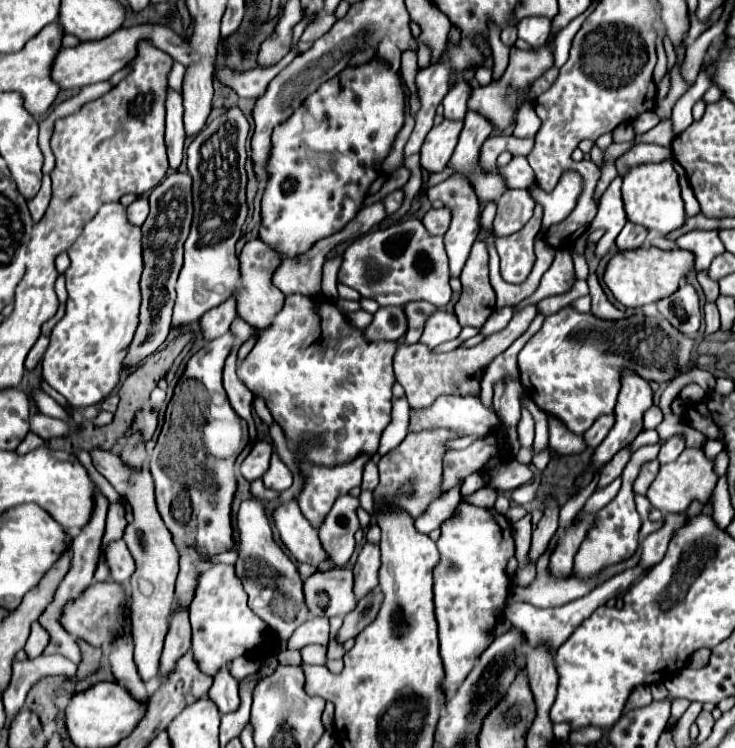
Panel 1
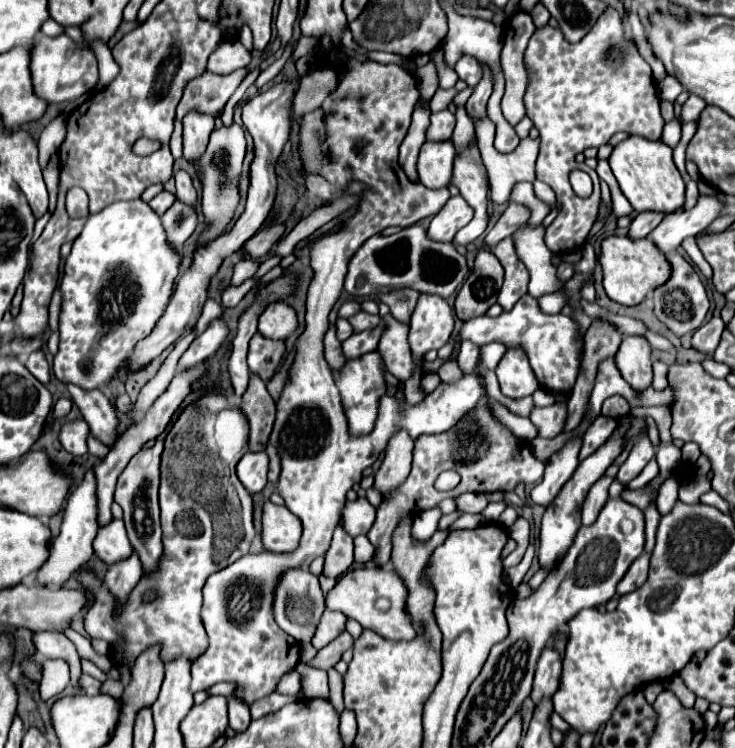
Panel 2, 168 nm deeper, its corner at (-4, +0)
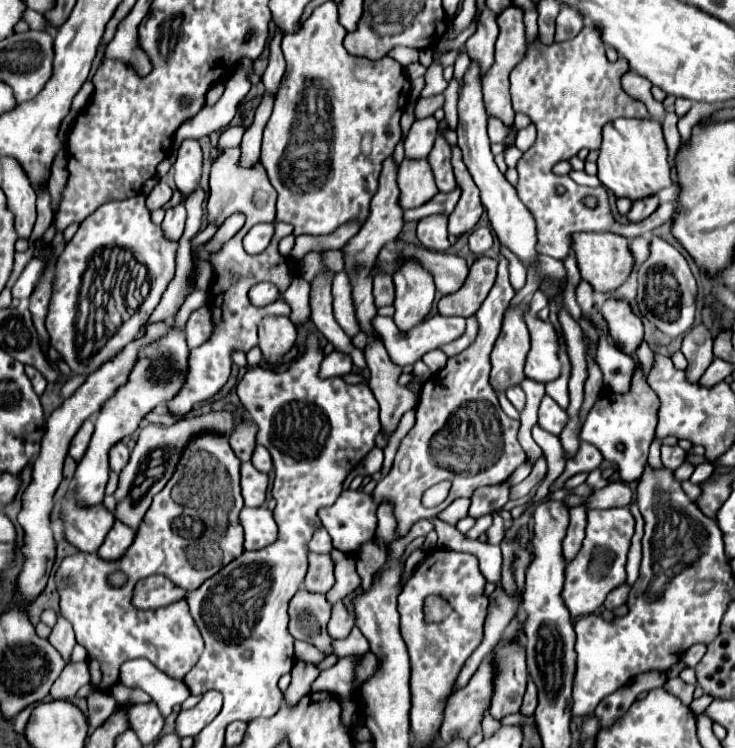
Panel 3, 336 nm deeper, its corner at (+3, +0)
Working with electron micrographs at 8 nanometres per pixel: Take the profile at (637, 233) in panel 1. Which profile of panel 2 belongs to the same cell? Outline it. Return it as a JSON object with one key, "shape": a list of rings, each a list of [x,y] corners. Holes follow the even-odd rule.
{"shape":[[[648,212],[636,214],[628,226],[628,238],[632,238],[632,240],[646,238],[662,222],[662,218],[664,218],[662,214],[648,214]]]}

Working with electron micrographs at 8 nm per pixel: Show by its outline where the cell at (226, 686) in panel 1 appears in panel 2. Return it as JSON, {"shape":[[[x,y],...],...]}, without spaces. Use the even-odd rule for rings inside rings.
{"shape":[[[228,696],[228,716],[230,716],[230,728],[234,728],[236,732],[244,732],[250,724],[248,706],[236,696]]]}

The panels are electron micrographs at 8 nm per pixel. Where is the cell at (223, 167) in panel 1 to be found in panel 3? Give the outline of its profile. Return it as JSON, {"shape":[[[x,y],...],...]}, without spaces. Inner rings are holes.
{"shape":[[[295,278],[283,298],[291,306],[291,322],[295,326],[309,324],[309,282],[305,282],[303,278]]]}

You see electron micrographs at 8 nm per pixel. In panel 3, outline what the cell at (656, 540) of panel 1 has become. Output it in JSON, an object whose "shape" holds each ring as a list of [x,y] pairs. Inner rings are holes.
{"shape":[[[623,584],[617,590],[613,590],[613,594],[609,594],[609,598],[605,600],[605,608],[607,610],[615,610],[619,606],[623,606],[627,602],[627,594],[629,594],[629,586]]]}

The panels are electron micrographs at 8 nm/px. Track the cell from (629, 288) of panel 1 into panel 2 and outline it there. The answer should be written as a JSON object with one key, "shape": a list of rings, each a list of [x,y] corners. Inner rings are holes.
{"shape":[[[608,236],[602,242],[600,264],[604,270],[604,290],[608,298],[624,306],[640,304],[648,296],[648,292],[668,282],[672,274],[672,264],[664,254],[660,254],[656,244],[648,238],[630,240],[626,236]]]}

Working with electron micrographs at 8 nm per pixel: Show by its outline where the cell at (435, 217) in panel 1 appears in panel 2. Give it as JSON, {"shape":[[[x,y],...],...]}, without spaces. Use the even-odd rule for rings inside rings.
{"shape":[[[454,196],[432,218],[428,228],[428,238],[438,242],[450,242],[454,234],[470,222],[470,218],[472,218],[472,208],[460,196]]]}

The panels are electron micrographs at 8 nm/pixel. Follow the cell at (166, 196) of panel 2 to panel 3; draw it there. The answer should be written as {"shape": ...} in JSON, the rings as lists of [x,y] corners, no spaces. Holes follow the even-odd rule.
{"shape":[[[159,180],[159,184],[157,184],[157,186],[151,190],[151,194],[147,196],[147,208],[149,208],[149,210],[163,208],[163,206],[171,200],[171,196],[173,196],[173,190],[171,190],[165,182]]]}

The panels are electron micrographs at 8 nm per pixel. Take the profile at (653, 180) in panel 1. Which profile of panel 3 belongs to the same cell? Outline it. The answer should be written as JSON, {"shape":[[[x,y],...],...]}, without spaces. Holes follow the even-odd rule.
{"shape":[[[617,118],[603,128],[603,144],[597,158],[597,178],[605,188],[609,188],[617,198],[645,198],[667,186],[673,186],[669,178],[667,144],[663,138],[661,122],[651,118]]]}

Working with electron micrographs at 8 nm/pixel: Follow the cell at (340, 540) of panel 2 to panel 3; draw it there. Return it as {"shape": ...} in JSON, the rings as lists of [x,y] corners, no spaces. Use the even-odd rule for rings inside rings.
{"shape":[[[309,552],[309,570],[305,576],[305,590],[327,594],[333,586],[333,562],[329,554]]]}

